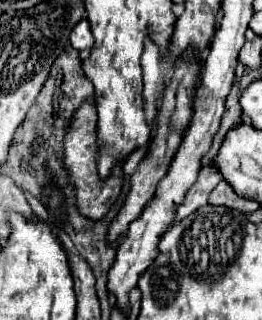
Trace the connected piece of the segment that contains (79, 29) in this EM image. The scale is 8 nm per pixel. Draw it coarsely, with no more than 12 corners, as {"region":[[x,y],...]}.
{"region":[[87,19],[73,27],[69,41],[77,51],[93,47]]}

